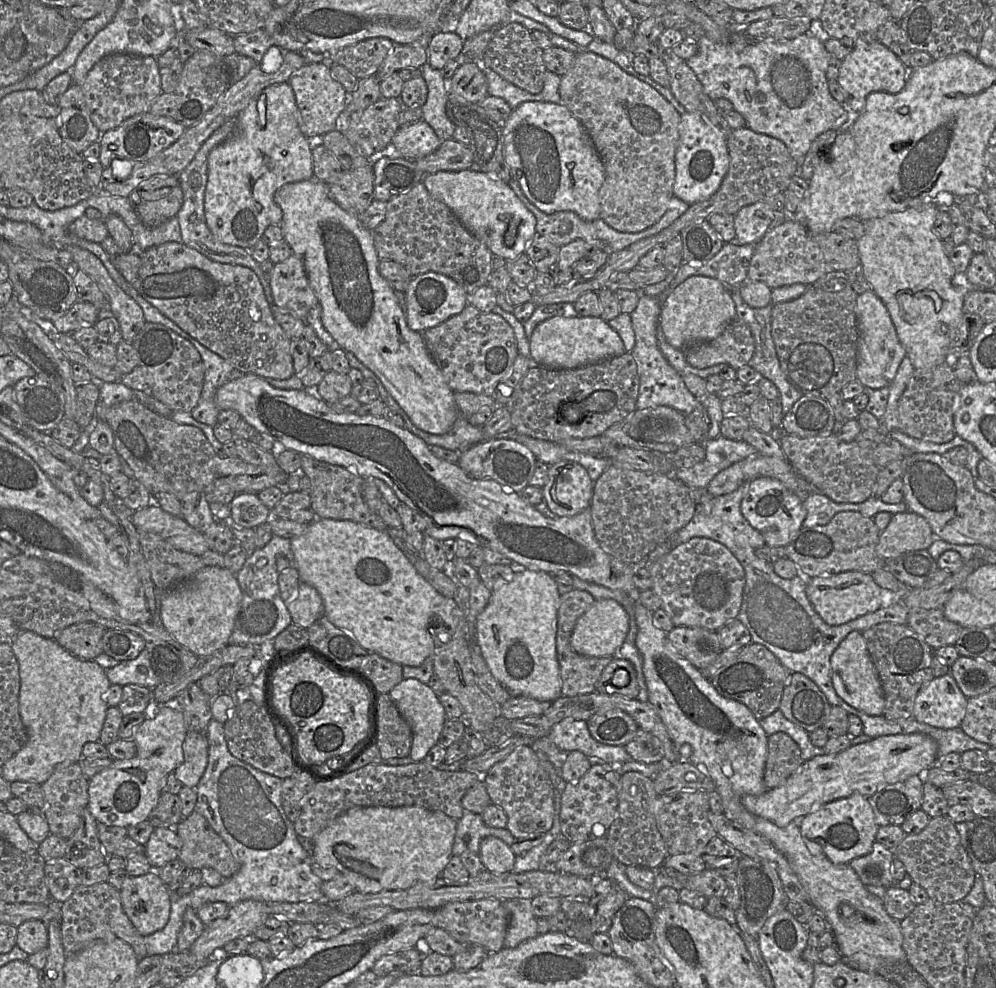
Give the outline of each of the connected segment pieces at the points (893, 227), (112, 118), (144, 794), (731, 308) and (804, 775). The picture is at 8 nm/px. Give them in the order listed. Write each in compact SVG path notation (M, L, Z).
M925 202L901 212L862 221L864 235L858 239L860 263L871 290L887 308L898 338L915 369L931 368L946 361L946 350L963 314L963 302L968 288L956 284L956 270L945 254L942 240L933 229L940 204Z
M112 54L91 68L81 89L92 123L104 133L130 117L149 111L152 103L162 93L160 68L152 56Z
M163 705L154 718L144 720L132 737L136 745L135 756L129 760L113 760L110 766L89 780L87 808L96 821L107 826L129 827L147 820L158 802L165 777L184 760L186 734L181 709Z
M690 276L663 301L659 325L667 342L677 349L717 338L736 318L735 303L730 290L719 280L705 276Z
M926 734L879 736L865 743L851 745L839 753L818 755L806 760L782 785L767 789L760 795L745 795L741 803L750 813L784 827L827 802L852 794L869 797L910 776L923 775L938 765L937 751L937 742Z

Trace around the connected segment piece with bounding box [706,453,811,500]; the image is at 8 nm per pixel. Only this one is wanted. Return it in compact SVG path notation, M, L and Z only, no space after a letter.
M760 453L752 454L717 473L706 487L706 491L713 497L726 495L758 477L769 477L780 481L802 500L811 494L800 489L800 476L786 458L780 459Z

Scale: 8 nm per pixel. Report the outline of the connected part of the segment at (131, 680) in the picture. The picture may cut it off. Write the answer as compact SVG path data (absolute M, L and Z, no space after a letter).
M146 648L135 659L120 661L118 665L104 670L111 684L120 686L137 684L153 690L162 683L151 668L150 656Z

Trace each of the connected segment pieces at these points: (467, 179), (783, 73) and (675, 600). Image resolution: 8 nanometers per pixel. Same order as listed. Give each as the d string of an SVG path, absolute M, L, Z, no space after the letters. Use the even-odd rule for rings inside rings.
M439 171L422 180L430 195L447 205L462 225L484 243L494 256L513 261L521 254L536 233L536 218L517 197L508 183L487 173L472 171Z
M772 7L756 10L733 9L732 22L739 26L742 32L732 32L728 43L717 43L708 36L702 37L697 44L697 53L685 62L712 101L720 98L729 100L734 110L745 119L747 128L781 140L798 165L796 175L801 177L803 161L814 139L828 130L839 130L849 116L843 105L836 101L829 91L827 68L831 54L826 50L824 41L812 35L809 30L790 40L757 40L744 33L744 28L750 23L772 16Z
M694 537L675 545L649 566L652 590L661 598L662 608L674 626L700 627L718 631L730 620L737 618L745 572L732 552L721 543L705 537Z

